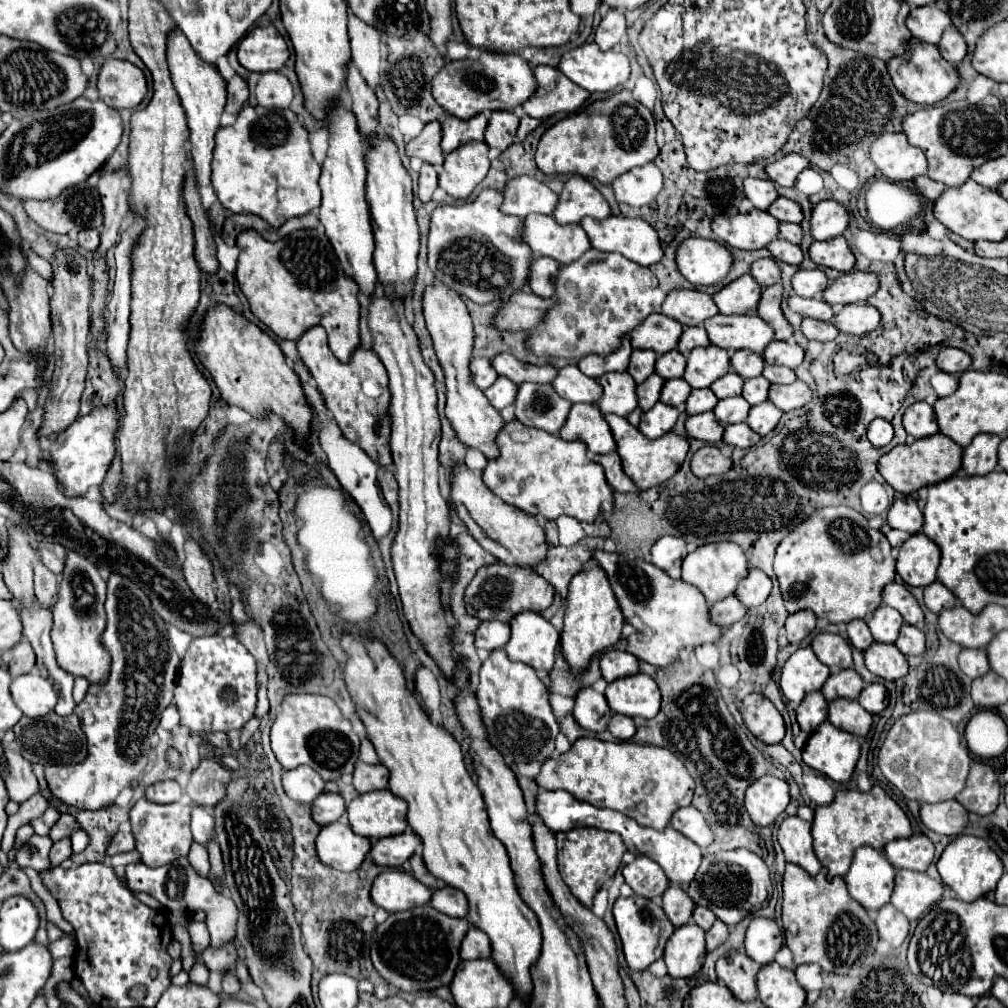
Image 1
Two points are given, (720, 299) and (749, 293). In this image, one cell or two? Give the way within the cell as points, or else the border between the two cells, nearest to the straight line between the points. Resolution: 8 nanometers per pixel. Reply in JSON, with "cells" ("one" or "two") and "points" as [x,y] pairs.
{"cells":"one","points":[[735,291]]}

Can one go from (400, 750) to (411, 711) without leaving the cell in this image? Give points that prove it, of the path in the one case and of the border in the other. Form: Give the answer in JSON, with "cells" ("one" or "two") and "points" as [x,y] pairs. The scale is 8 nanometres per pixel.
{"cells":"one","points":[[411,745]]}

